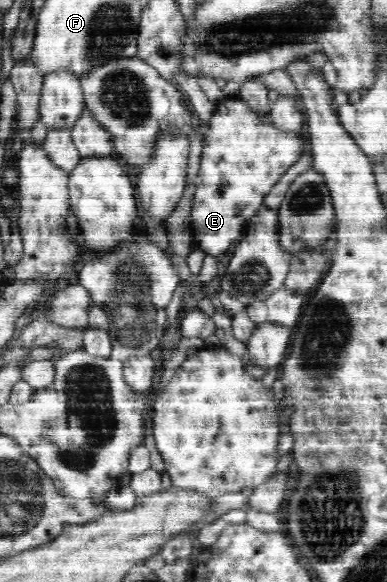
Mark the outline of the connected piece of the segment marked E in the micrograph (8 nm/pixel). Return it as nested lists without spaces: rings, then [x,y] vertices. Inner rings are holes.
[[[241,96],[217,101],[208,125],[190,226],[199,248],[205,254],[218,256],[242,238],[243,223],[263,208],[271,187],[299,161],[306,138],[279,131],[268,115],[261,118]]]

